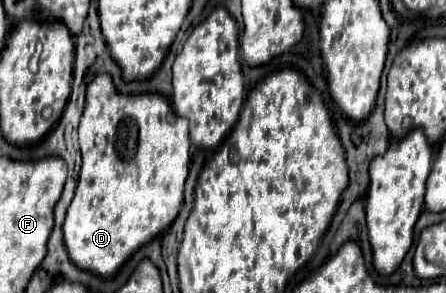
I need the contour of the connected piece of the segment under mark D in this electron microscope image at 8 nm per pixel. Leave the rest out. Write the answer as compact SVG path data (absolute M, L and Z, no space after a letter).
M101 74L97 76L85 94L85 110L79 122L79 144L81 144L81 156L83 156L83 164L81 164L81 174L77 180L77 192L73 202L67 208L67 216L63 222L63 238L65 238L65 248L69 252L69 258L75 266L83 268L83 270L91 270L99 276L113 276L119 266L135 252L139 250L143 244L151 242L153 238L157 238L159 234L163 234L171 222L175 220L175 216L179 214L181 202L183 202L183 184L189 172L189 162L191 162L191 142L189 142L189 128L185 124L185 118L179 118L177 112L171 108L171 104L157 92L143 92L143 94L119 94L113 78L109 74Z

